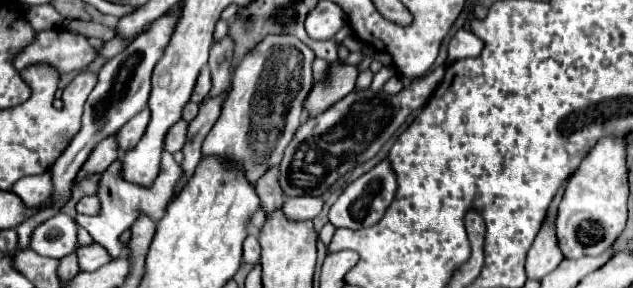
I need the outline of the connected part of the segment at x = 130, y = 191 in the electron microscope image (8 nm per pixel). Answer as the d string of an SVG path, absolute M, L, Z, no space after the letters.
M163 152L163 170L159 174L159 178L155 180L155 186L151 186L151 190L143 190L143 186L131 186L129 182L123 182L119 178L119 162L113 162L105 172L103 172L103 178L101 178L101 184L99 184L99 200L101 200L101 214L99 216L77 216L77 224L83 226L91 238L101 244L107 254L111 258L119 258L123 254L123 244L119 242L119 236L141 216L149 216L153 222L159 222L163 216L165 216L165 210L167 210L167 204L171 202L173 198L173 192L175 192L175 186L179 184L179 180L183 178L183 168L179 164L175 164L173 156L169 152Z

